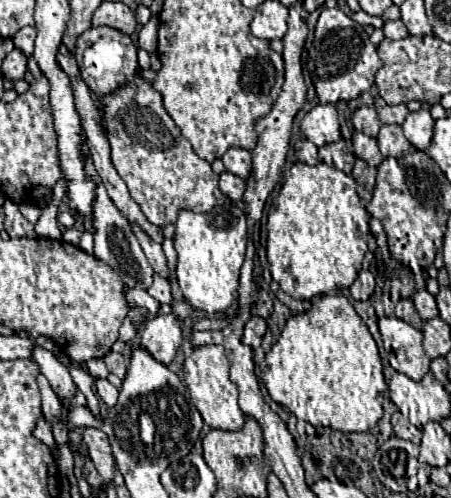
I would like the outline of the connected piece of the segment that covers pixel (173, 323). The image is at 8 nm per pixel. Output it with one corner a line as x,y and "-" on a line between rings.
157,315
147,319
141,329
141,345
153,353
153,359
169,365
181,345
181,323
173,315

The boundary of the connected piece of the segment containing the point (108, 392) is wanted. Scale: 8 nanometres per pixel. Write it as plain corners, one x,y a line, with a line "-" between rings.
97,377
97,379
95,379
95,387
97,387
97,393
99,393
101,401
103,401
107,407
113,407
113,405
117,403
117,393
119,393
119,391
117,391
107,379

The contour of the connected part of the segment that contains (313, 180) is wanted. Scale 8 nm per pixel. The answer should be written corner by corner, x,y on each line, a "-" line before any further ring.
323,161
313,167
295,163
285,173
283,187
273,201
267,219
267,259
273,281
277,281
287,295
295,299
313,299
317,295
347,289
355,281
361,271
363,255
367,253
367,243
363,237
369,233
369,213
361,204
355,187
357,183
351,175
345,175

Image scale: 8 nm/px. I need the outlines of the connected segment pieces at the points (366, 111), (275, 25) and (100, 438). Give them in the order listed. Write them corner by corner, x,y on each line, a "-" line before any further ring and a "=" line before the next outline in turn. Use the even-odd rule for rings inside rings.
359,107
355,113
353,113
353,119
351,119
353,127
365,135
371,135
371,137
377,137
379,129
381,129
381,121
377,117
377,111
375,107
=
265,1
255,9
251,33
259,39
281,39
287,31
287,7
279,1
=
85,427
85,429
83,429
83,445
87,447
89,457
91,457
93,465
97,467
99,475
101,475
105,481
111,481
111,479
113,479
115,459
113,459
113,455
111,455
111,445
109,445
107,435
105,435
101,429

